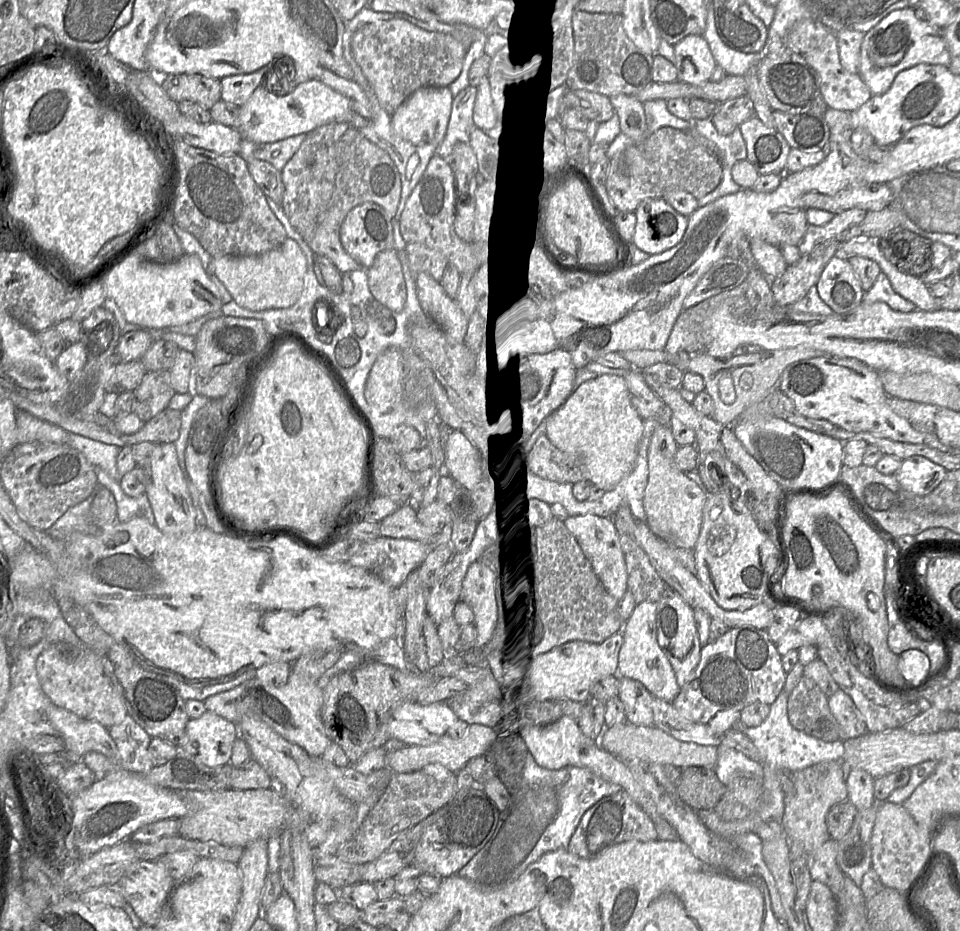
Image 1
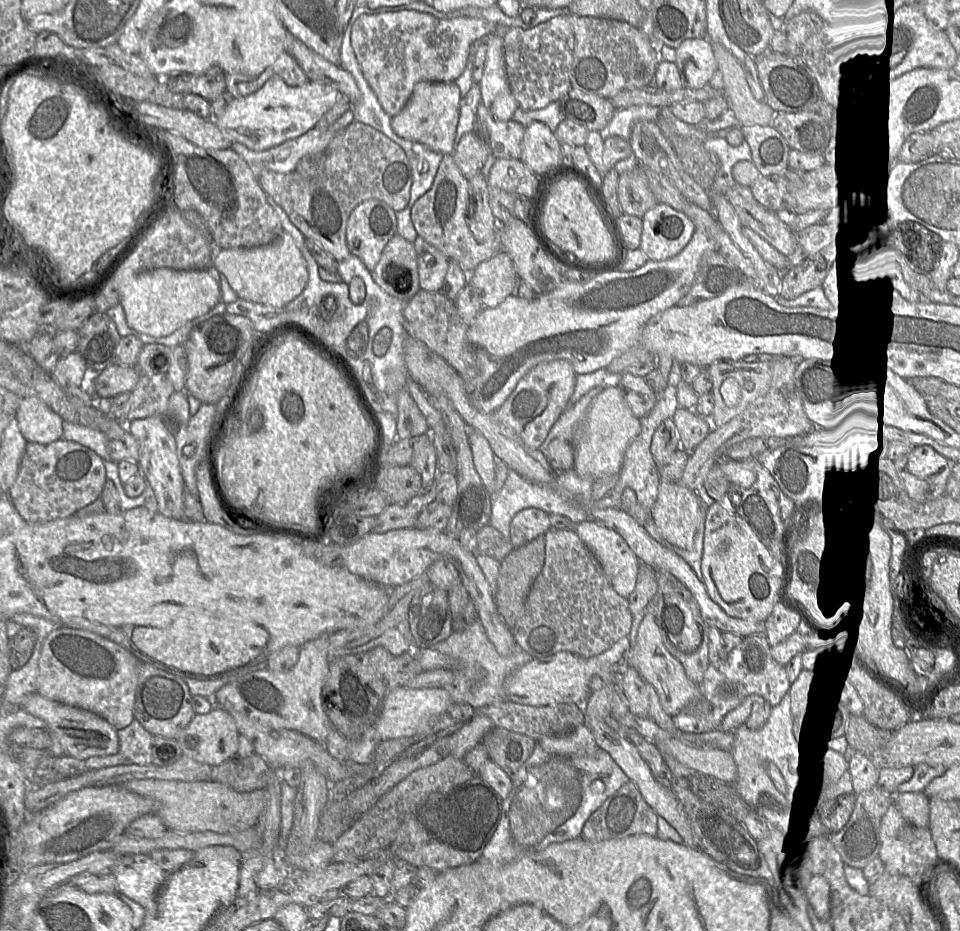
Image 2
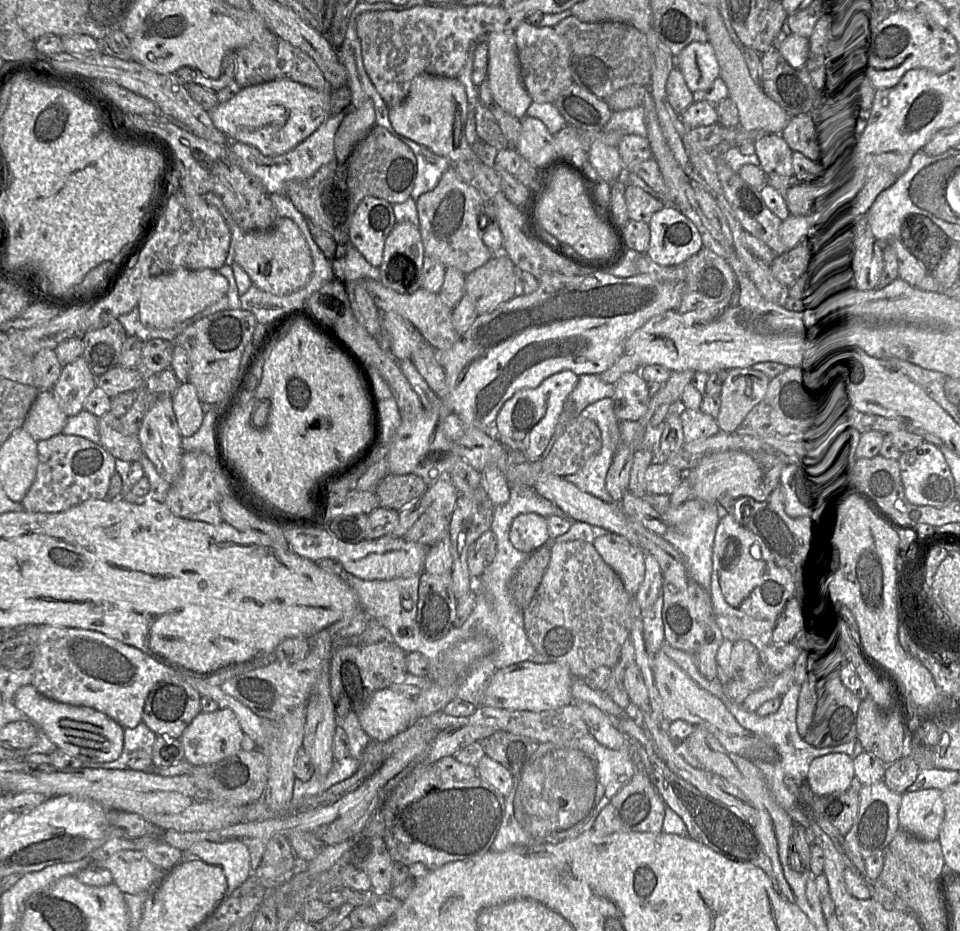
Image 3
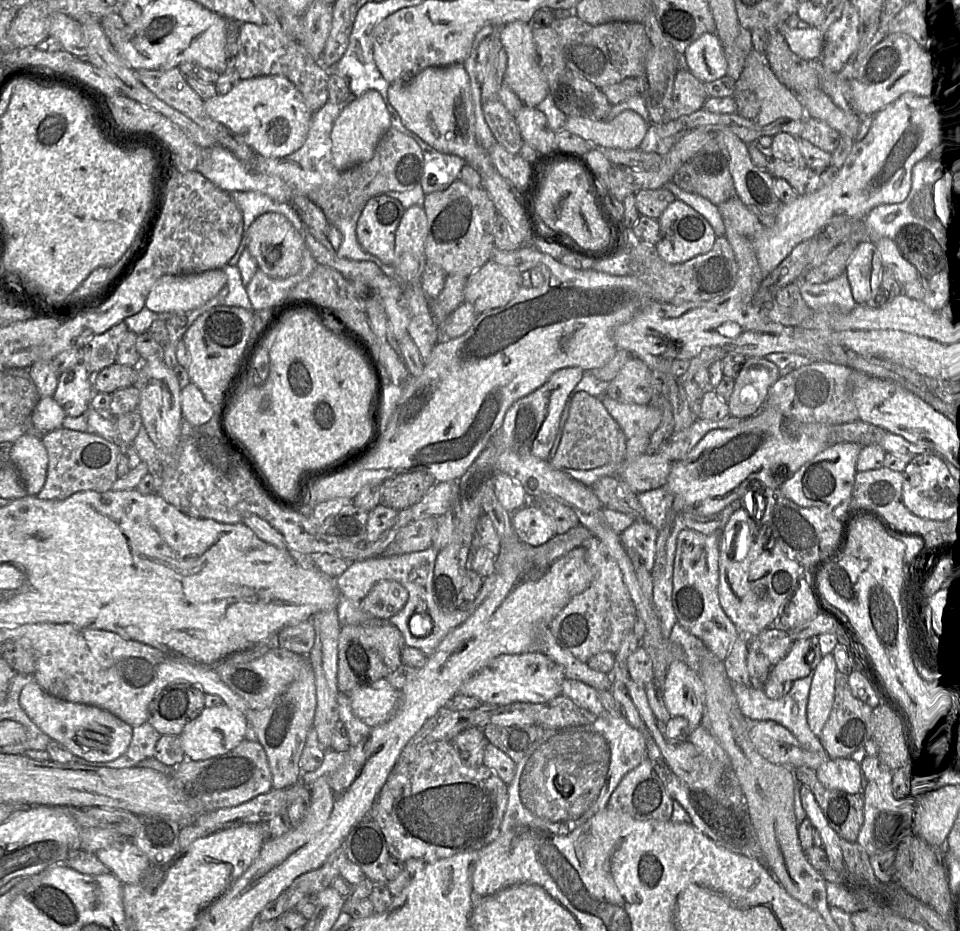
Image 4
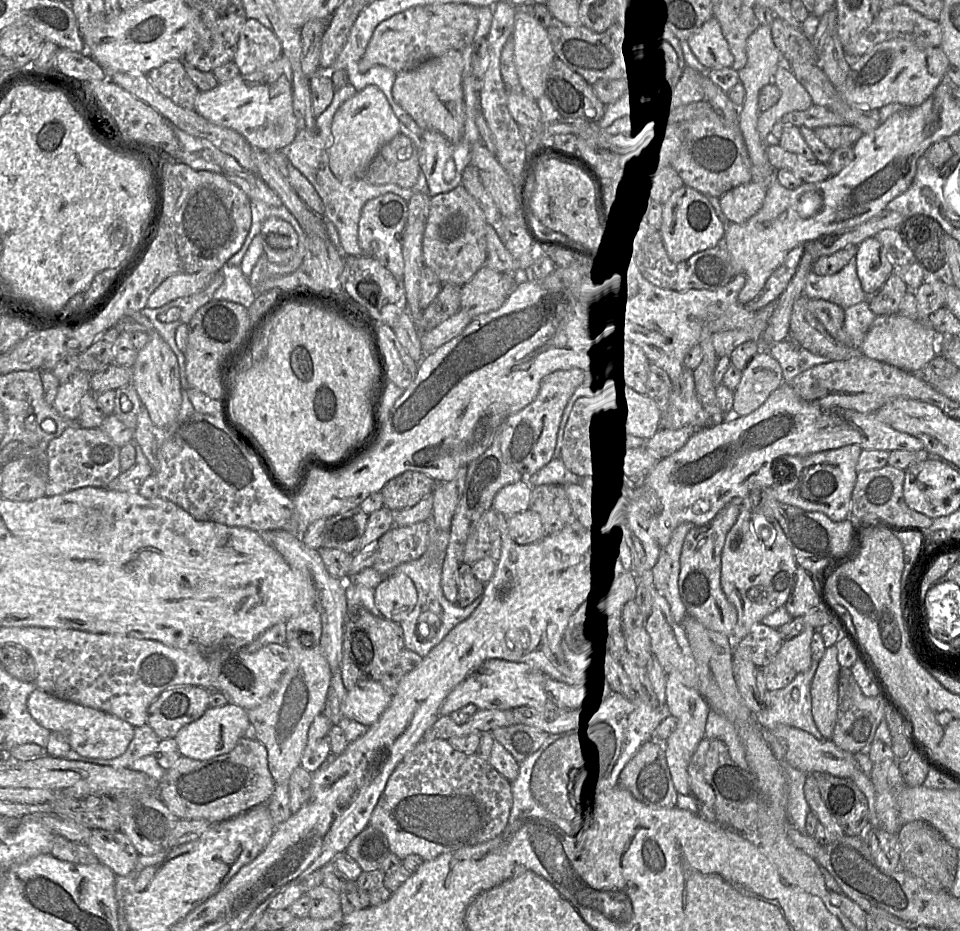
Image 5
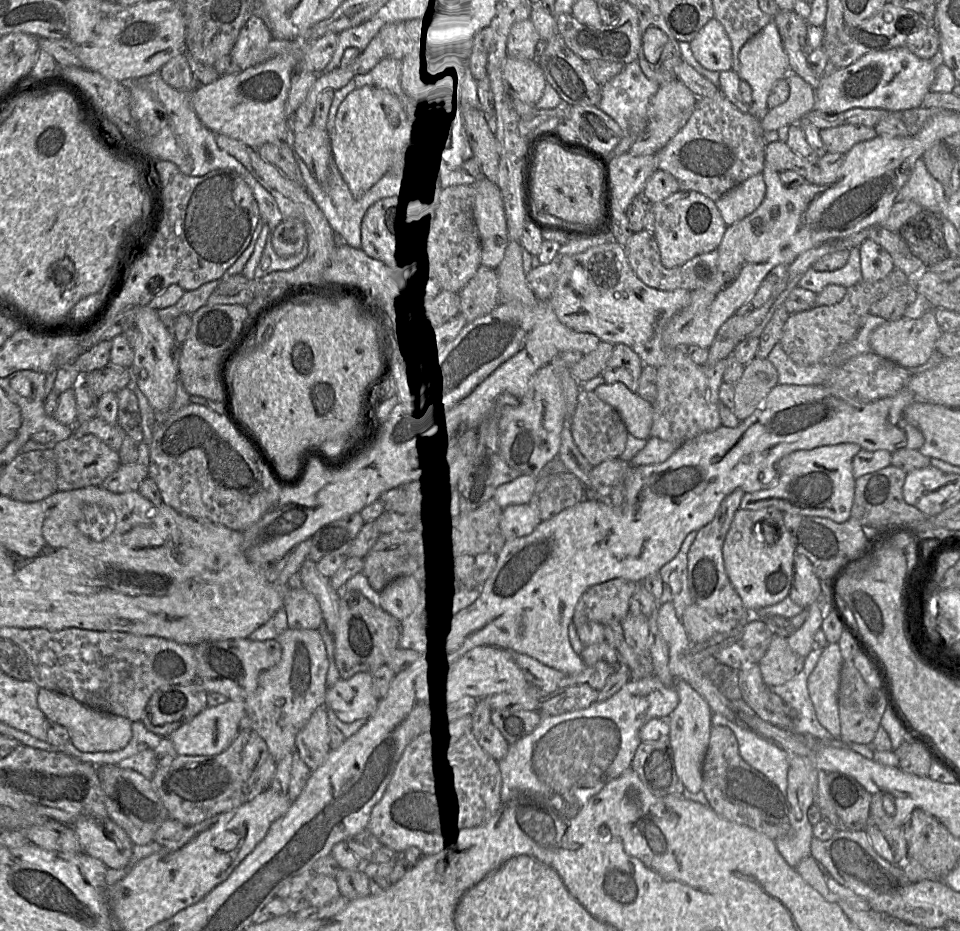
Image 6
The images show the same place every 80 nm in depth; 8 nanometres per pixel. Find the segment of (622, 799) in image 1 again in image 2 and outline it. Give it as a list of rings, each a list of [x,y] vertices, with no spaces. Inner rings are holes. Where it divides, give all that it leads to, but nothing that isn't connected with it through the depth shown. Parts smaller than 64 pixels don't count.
[[[628,782],[612,794],[585,822],[580,837],[590,843],[616,840],[635,835],[657,837],[658,815],[648,805],[633,782]]]

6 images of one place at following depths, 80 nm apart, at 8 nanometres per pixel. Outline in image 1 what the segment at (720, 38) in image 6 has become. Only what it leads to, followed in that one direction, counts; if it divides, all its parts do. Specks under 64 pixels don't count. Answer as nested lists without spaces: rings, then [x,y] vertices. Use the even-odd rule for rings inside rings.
[[[689,35],[674,46],[678,80],[699,85],[711,80],[718,66],[703,35]]]

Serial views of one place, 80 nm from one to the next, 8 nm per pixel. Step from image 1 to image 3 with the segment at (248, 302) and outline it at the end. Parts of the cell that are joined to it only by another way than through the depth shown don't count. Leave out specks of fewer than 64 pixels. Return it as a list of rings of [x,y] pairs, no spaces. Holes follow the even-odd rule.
[[[277,217],[273,226],[265,231],[243,231],[235,222],[229,223],[234,249],[234,263],[240,265],[249,275],[252,284],[274,295],[290,294],[308,282],[312,273],[310,250],[297,225],[288,218]]]

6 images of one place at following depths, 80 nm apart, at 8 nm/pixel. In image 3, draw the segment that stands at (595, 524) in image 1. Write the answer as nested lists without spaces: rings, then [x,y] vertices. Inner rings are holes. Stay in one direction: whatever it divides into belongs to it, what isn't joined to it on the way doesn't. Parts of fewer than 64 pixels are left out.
[[[611,532],[596,537],[592,544],[603,560],[617,573],[625,591],[634,597],[645,576],[647,552],[640,546],[631,544],[625,537]]]

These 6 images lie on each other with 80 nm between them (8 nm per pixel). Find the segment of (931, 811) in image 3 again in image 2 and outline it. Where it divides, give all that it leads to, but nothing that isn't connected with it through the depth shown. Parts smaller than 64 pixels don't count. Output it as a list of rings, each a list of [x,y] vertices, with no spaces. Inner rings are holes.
[[[923,791],[897,793],[894,795],[894,805],[912,825],[929,827],[930,799]]]

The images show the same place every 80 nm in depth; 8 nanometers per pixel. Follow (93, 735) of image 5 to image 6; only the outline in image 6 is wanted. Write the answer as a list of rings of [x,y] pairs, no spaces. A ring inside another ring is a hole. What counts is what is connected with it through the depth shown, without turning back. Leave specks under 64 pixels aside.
[[[40,687],[37,702],[49,721],[60,724],[69,731],[71,743],[81,752],[119,751],[132,738],[132,722],[129,719],[93,709],[69,695]]]

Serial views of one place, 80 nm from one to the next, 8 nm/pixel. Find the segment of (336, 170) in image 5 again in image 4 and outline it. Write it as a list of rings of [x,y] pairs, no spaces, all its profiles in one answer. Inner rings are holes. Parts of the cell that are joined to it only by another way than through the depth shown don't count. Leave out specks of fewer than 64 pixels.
[[[370,89],[354,98],[340,112],[332,128],[331,153],[335,168],[339,172],[343,172],[369,161],[373,157],[381,137],[390,128],[391,115],[378,91]]]

